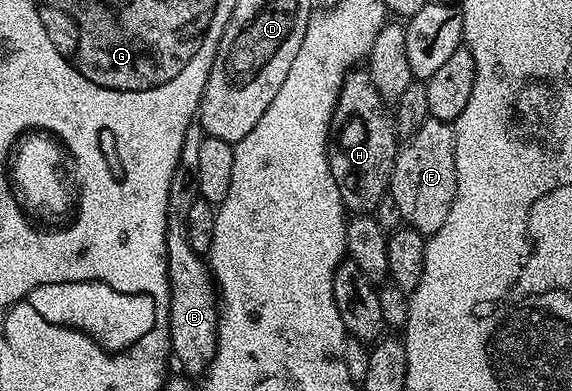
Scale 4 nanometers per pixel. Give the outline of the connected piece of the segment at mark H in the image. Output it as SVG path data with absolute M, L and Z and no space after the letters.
M353 69L344 79L340 101L332 116L332 131L334 134L328 145L328 164L338 185L340 200L349 212L375 212L392 185L398 136L393 112L378 89L374 89L374 81L367 69Z

